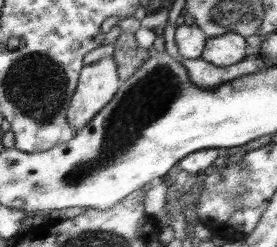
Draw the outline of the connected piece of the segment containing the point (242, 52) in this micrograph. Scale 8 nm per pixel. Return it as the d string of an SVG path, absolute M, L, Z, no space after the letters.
M227 33L208 38L200 58L216 67L228 67L246 59L250 52L242 34Z

